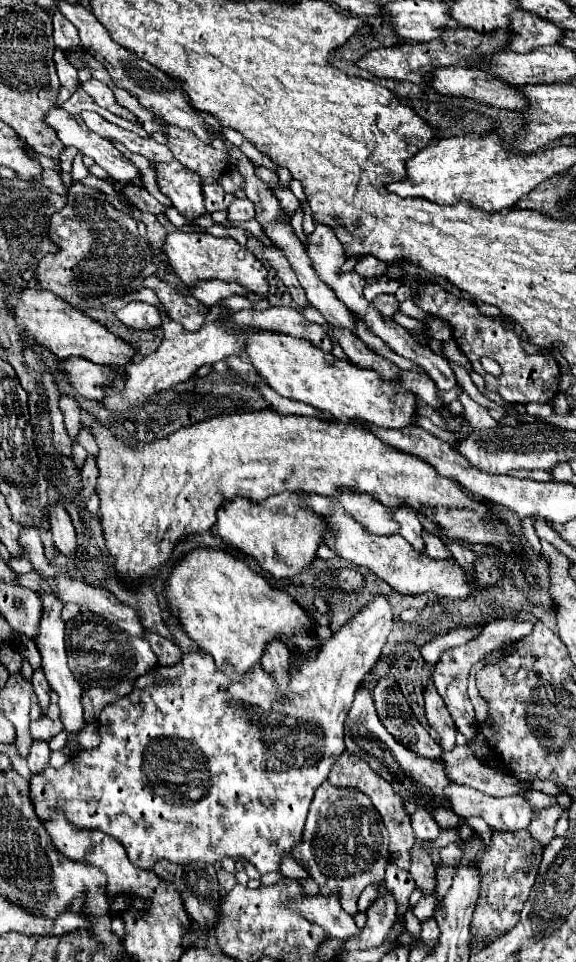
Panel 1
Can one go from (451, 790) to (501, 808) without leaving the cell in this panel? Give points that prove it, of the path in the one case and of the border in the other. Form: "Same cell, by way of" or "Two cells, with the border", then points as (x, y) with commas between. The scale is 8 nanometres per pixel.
Same cell, by way of (464, 803)

